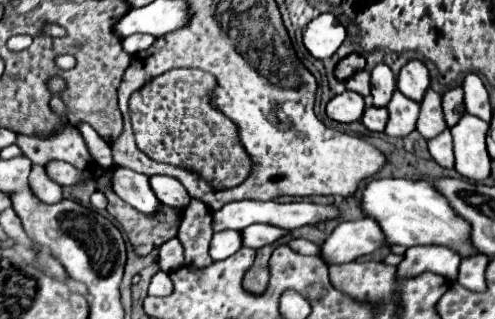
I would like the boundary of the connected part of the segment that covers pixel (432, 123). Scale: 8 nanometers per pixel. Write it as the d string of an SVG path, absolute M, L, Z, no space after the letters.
M426 90L422 102L420 102L420 118L416 122L416 130L428 140L440 134L440 130L446 128L446 122L442 118L440 108L440 94L434 90Z

